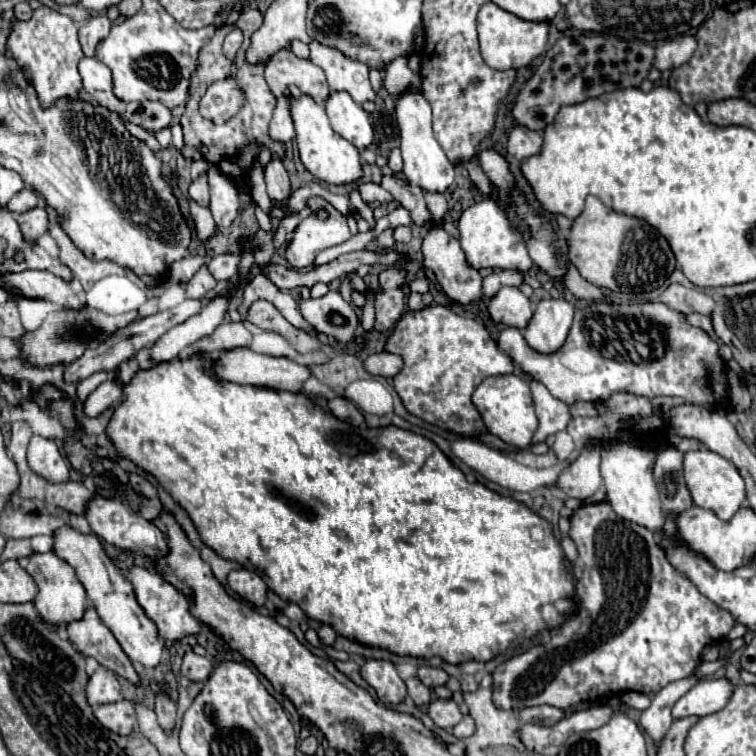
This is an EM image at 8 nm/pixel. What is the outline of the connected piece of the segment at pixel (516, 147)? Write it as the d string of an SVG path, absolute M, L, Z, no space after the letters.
M514 127L508 137L508 153L518 161L536 155L542 147L542 133L528 127Z

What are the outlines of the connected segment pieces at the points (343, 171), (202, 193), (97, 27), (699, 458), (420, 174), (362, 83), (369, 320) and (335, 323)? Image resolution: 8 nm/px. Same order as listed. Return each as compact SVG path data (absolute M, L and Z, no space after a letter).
M308 95L292 97L292 119L296 125L296 141L300 149L300 159L304 167L320 181L328 185L350 185L356 183L362 175L362 161L358 149L342 139L328 121L328 115L324 111L324 105L318 105L314 99L308 99Z
M202 175L198 181L194 181L188 189L188 195L192 201L196 201L198 205L204 205L208 207L208 181L206 181L206 175Z
M100 15L100 17L92 17L88 19L80 31L78 31L78 37L80 37L80 45L84 49L84 55L86 57L94 57L96 53L96 47L102 39L106 39L108 31L110 31L110 21L106 15Z
M696 449L696 451L684 453L682 465L684 465L684 481L698 507L716 511L716 515L720 515L720 519L730 519L740 509L740 505L744 503L744 497L746 497L744 479L736 471L736 467L732 467L732 463L728 463L724 457L720 457L714 451Z
M414 91L402 93L396 99L396 119L400 129L400 151L404 159L404 175L412 185L418 185L426 193L444 193L454 183L454 167L448 163L440 143L432 131L432 111L428 101Z
M316 41L310 43L310 61L324 69L330 91L346 91L358 105L376 99L368 81L368 67L364 63L356 63L340 55L340 51L332 51Z
M372 299L368 301L368 305L362 309L362 321L360 321L364 333L370 333L374 327L374 307L372 307Z
M328 291L318 299L298 297L298 309L302 317L316 329L336 341L350 341L358 327L358 317L354 307L346 303L338 291Z

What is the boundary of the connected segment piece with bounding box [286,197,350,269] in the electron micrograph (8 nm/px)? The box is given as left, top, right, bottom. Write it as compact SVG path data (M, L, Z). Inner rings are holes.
M314 197L308 201L308 207L312 209L312 215L298 223L296 231L292 233L290 245L286 247L286 259L296 269L312 265L320 251L340 245L350 237L346 217L340 211L336 211L330 203L326 203L320 197ZM320 209L328 213L326 219L318 217Z

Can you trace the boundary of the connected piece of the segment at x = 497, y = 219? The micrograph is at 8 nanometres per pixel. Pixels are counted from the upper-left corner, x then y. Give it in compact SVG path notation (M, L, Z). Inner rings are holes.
M482 199L480 203L474 203L472 207L468 207L460 217L458 229L460 229L460 245L466 253L468 263L474 269L520 267L522 271L528 271L532 267L532 259L528 255L522 233L512 225L506 211L494 199Z

